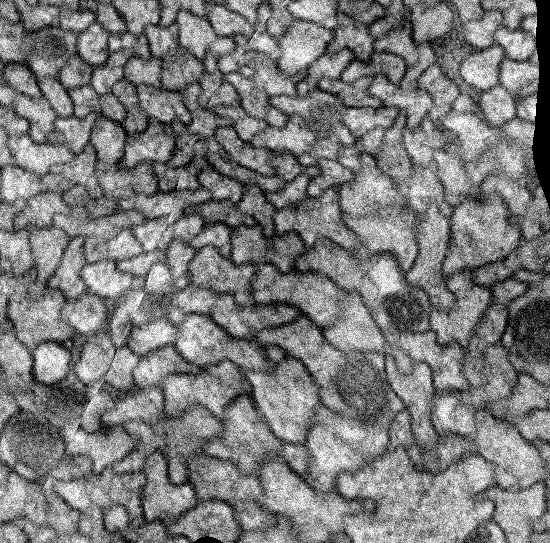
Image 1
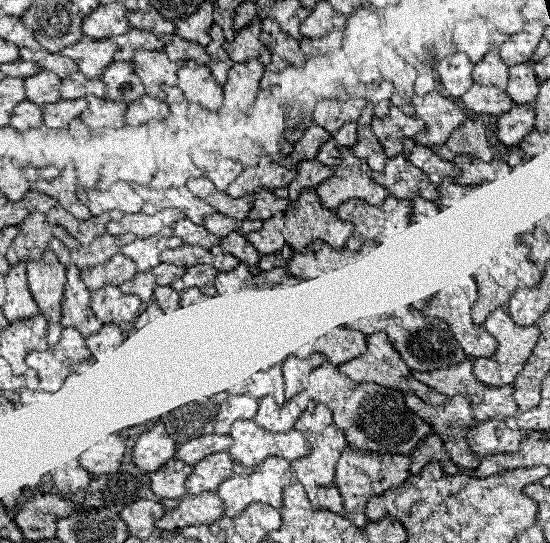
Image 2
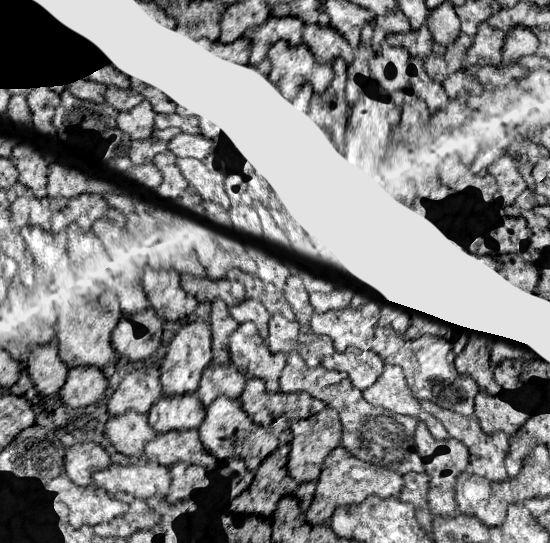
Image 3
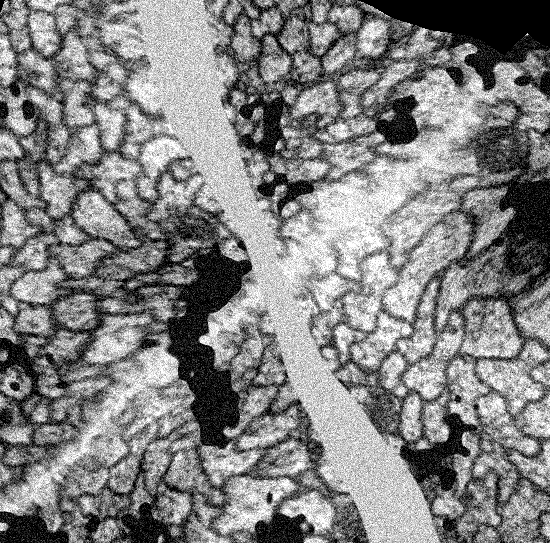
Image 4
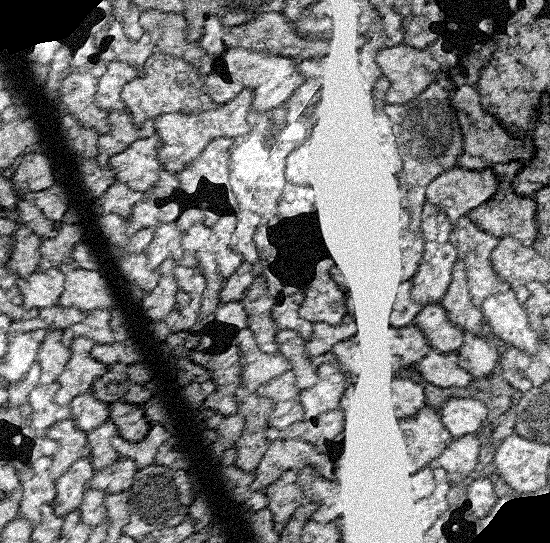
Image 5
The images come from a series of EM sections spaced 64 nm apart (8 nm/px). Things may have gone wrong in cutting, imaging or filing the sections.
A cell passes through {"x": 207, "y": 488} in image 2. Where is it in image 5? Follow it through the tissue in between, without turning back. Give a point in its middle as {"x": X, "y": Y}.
{"x": 462, "y": 310}

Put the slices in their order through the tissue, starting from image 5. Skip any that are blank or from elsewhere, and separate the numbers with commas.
5, 3, 1, 4, 2

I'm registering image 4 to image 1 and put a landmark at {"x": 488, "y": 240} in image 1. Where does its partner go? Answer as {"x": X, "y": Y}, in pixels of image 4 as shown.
{"x": 433, "y": 96}

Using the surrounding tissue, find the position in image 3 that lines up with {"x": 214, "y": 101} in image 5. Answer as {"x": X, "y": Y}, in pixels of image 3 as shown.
{"x": 497, "y": 358}

